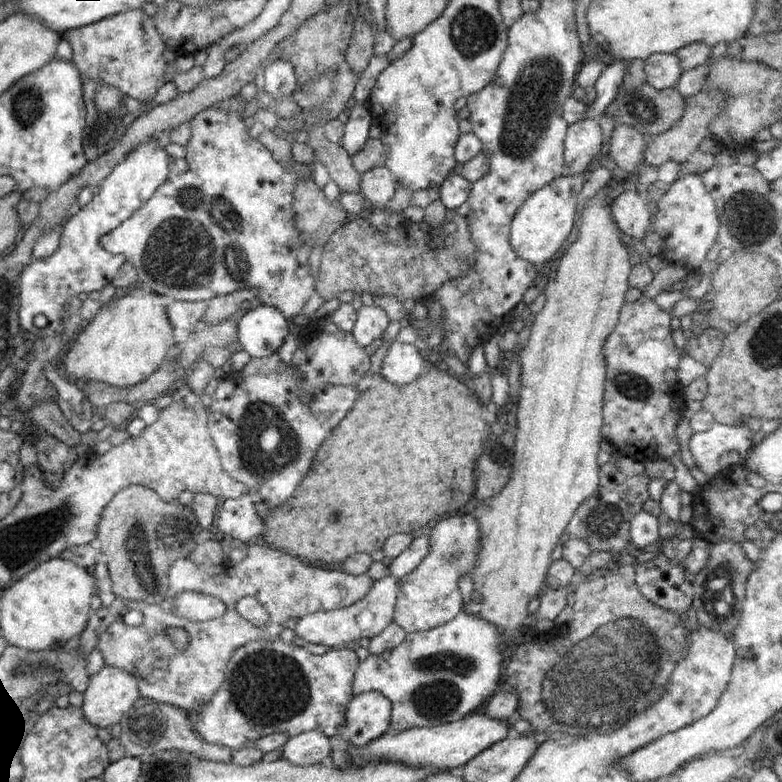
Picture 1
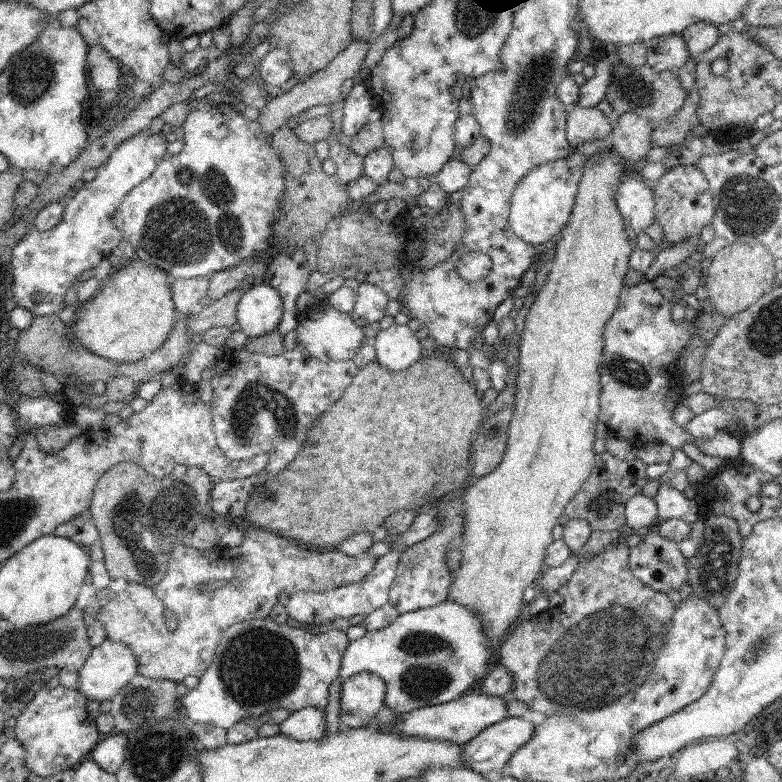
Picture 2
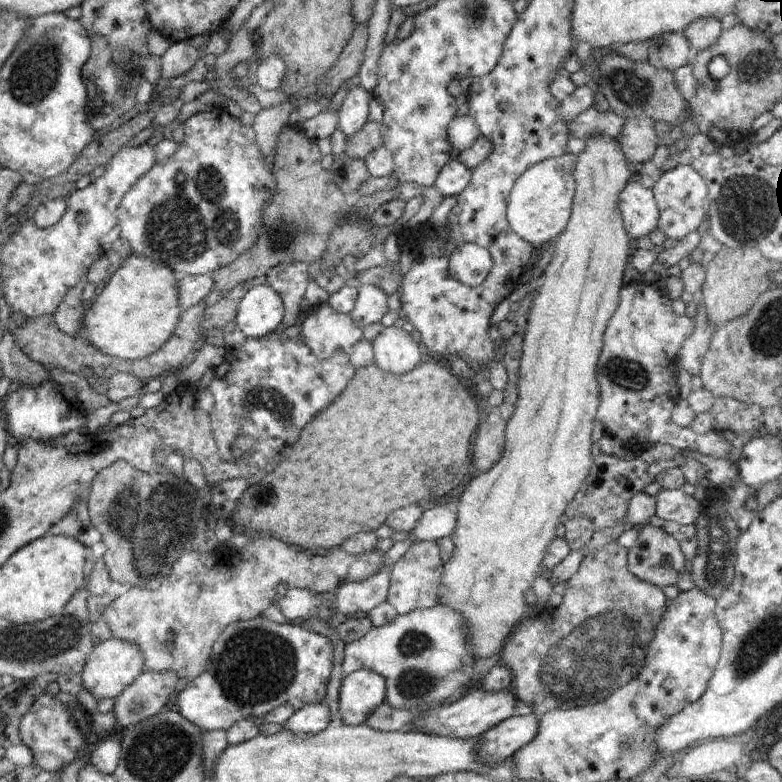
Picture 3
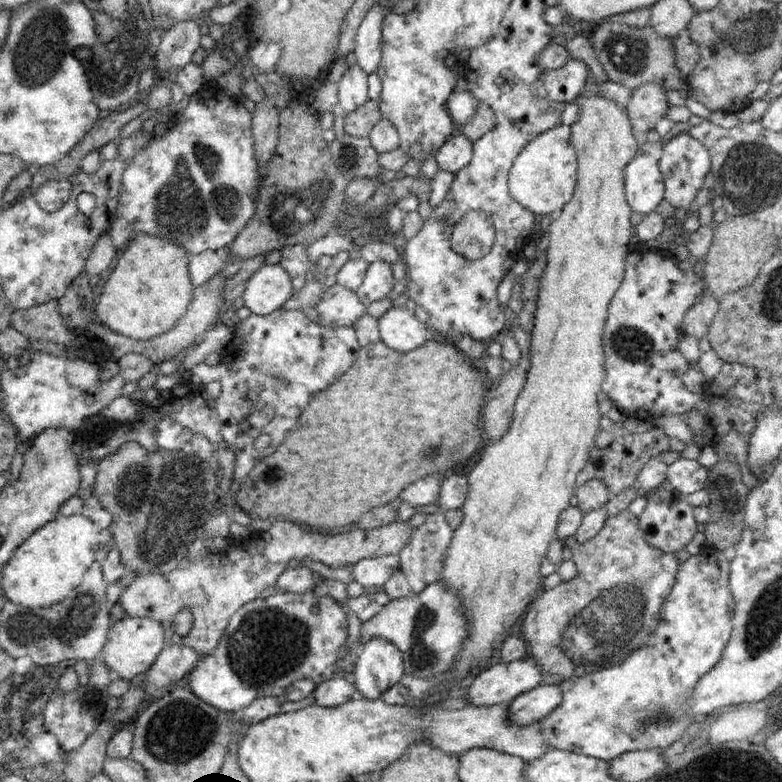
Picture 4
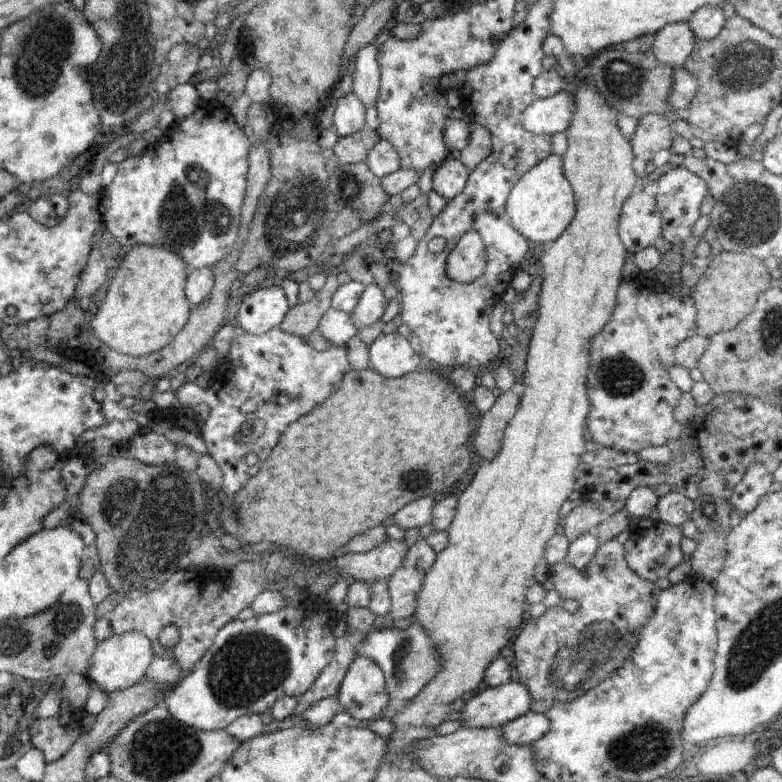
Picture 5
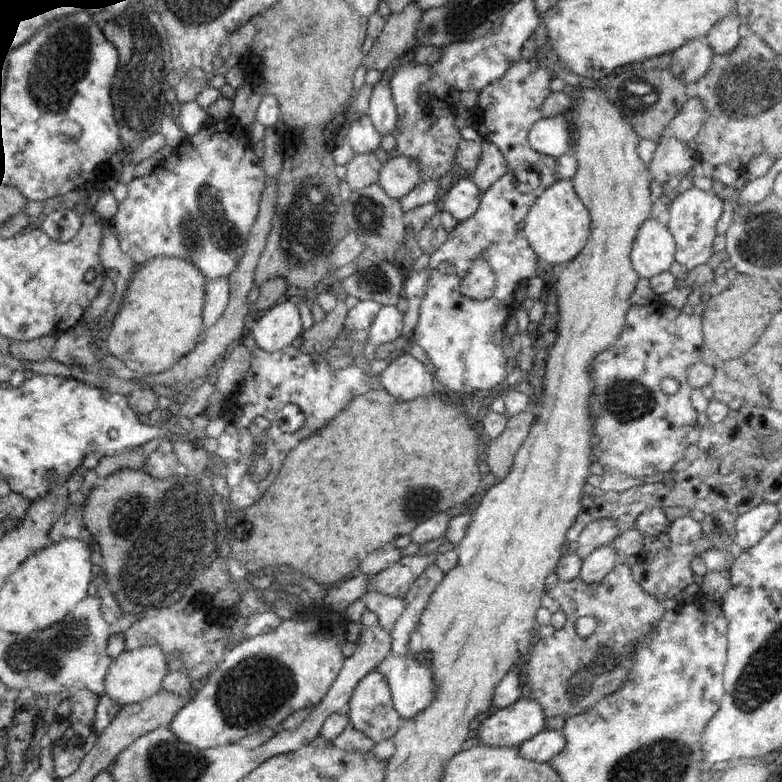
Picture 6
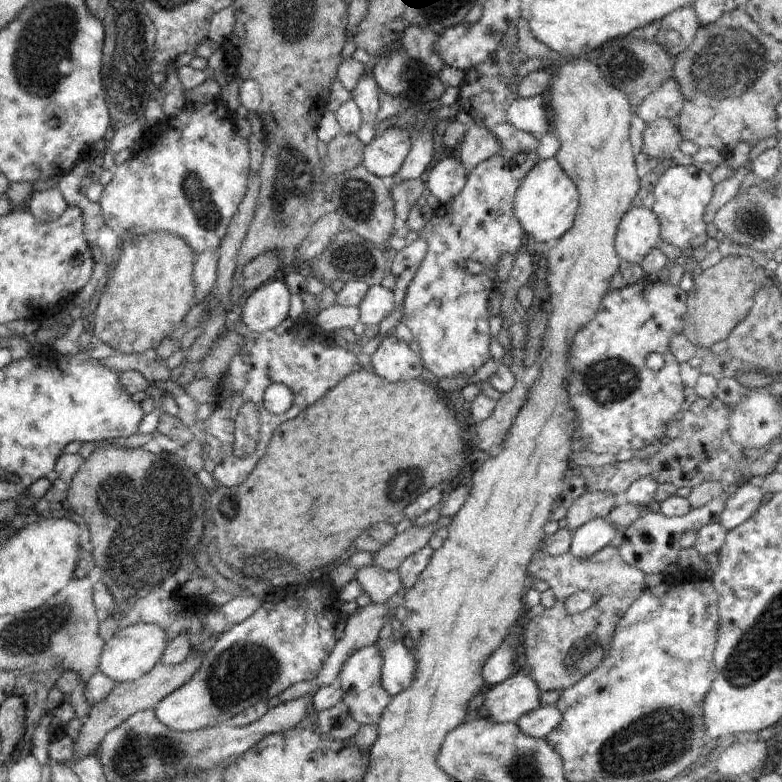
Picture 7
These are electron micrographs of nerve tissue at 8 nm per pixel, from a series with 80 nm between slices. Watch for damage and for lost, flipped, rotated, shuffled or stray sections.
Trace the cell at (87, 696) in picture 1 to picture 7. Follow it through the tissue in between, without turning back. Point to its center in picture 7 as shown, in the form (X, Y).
(133, 651)

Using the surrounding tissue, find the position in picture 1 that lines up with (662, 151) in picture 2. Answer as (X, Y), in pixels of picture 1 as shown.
(662, 166)

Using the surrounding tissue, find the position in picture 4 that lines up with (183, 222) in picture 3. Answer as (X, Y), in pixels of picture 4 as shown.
(187, 203)

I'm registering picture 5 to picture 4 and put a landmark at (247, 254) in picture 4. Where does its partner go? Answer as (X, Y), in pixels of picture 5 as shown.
(241, 275)

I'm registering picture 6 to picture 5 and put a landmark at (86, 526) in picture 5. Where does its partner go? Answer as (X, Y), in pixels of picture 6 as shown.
(97, 544)

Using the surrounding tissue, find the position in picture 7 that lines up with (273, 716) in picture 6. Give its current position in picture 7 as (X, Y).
(264, 697)

